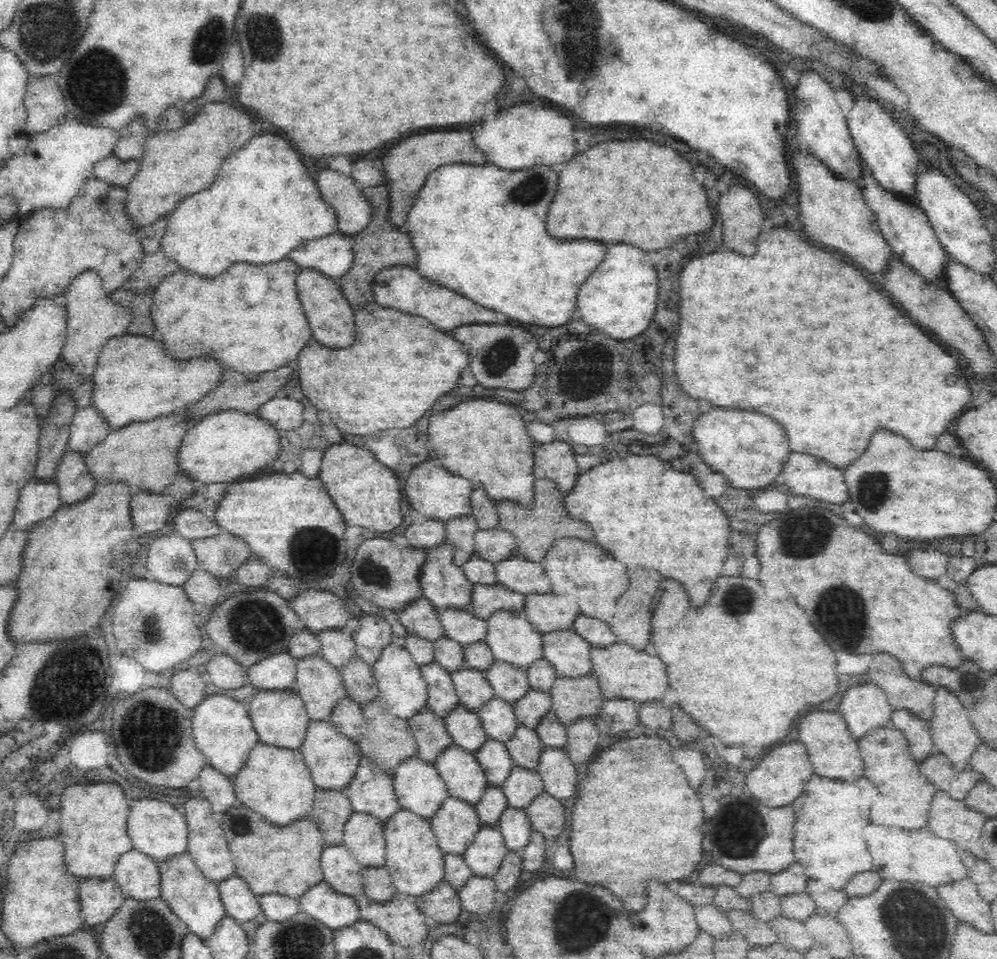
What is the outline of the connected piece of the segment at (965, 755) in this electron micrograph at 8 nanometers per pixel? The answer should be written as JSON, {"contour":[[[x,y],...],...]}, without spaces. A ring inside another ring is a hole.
{"contour":[[[935,688],[932,702],[932,716],[929,718],[929,732],[935,752],[938,752],[948,759],[950,767],[960,772],[967,768],[967,762],[970,755],[981,743],[980,737],[972,726],[969,719],[969,713],[959,702],[954,693],[947,688]]]}

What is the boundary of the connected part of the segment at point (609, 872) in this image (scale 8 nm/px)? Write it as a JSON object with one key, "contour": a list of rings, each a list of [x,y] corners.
{"contour":[[[644,732],[638,738],[620,740],[622,742],[616,738],[604,740],[594,755],[596,758],[588,761],[586,776],[580,780],[580,784],[576,783],[576,802],[570,816],[572,838],[569,851],[574,858],[574,872],[578,880],[610,889],[639,912],[646,904],[647,880],[654,876],[660,882],[670,884],[672,880],[686,878],[696,868],[702,852],[702,806],[696,790],[688,784],[680,766],[672,760],[672,748],[664,738],[654,736],[654,732]]]}

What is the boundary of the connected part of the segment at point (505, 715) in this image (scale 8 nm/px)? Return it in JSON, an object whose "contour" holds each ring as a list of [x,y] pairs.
{"contour":[[[498,697],[486,700],[476,711],[488,739],[504,743],[513,736],[518,725],[512,705]]]}

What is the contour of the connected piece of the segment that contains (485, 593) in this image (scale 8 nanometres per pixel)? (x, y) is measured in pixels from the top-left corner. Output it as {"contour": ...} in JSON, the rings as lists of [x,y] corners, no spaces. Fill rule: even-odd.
{"contour":[[[498,583],[474,584],[470,600],[464,608],[479,619],[486,619],[494,610],[500,608],[520,611],[524,597],[518,592],[511,592],[504,587],[500,587]]]}

